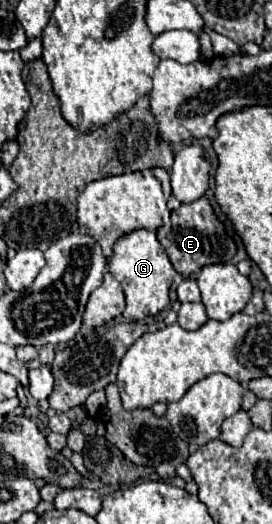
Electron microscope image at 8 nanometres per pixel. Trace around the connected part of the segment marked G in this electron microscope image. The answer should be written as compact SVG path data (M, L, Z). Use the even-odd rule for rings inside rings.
M138 229L122 239L116 241L114 245L114 255L108 261L108 271L120 281L124 295L126 295L126 309L124 317L126 319L144 319L148 315L160 313L168 303L170 303L170 285L174 283L176 271L164 253L162 245L156 239L154 231Z

